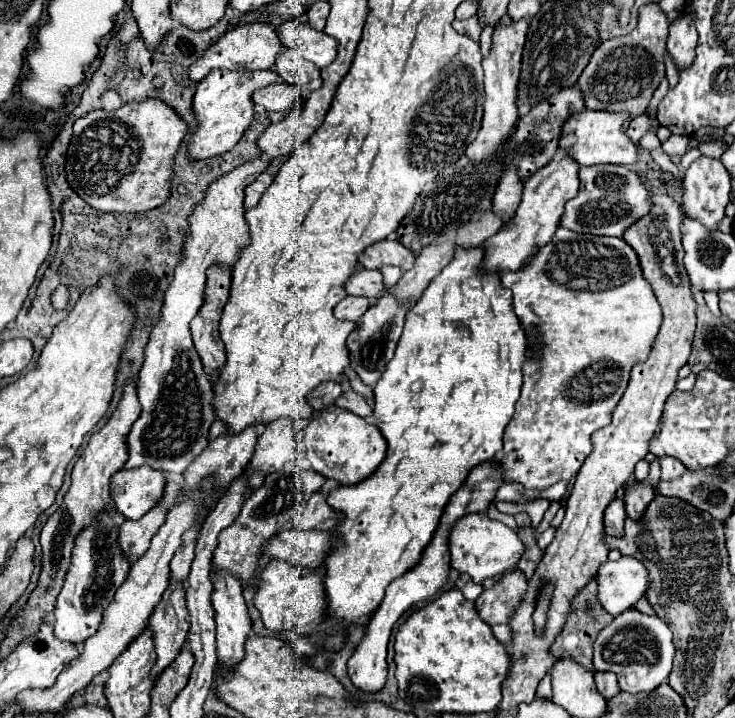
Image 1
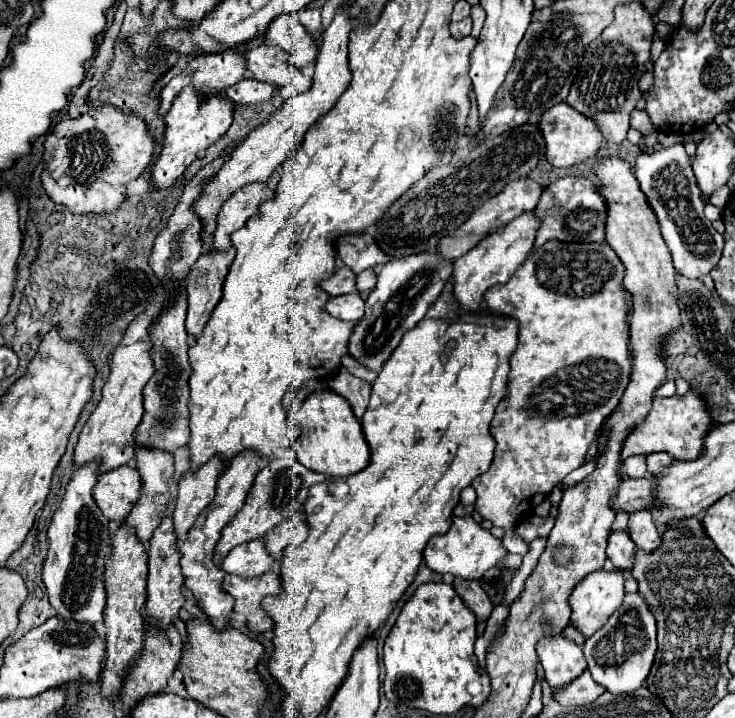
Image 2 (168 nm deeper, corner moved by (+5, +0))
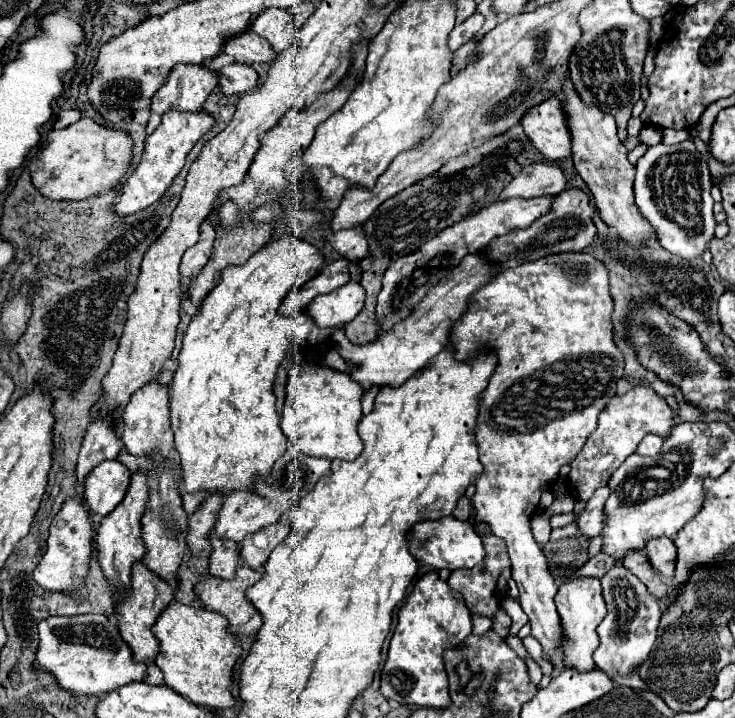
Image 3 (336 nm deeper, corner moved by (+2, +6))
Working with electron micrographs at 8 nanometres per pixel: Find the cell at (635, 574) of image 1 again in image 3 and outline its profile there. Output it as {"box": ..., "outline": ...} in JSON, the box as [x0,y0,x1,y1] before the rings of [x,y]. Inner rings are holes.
{"box":[556,576,606,672],"outline":[[[578,576],[578,578],[572,578],[572,580],[564,582],[558,588],[558,594],[556,594],[556,606],[558,606],[560,618],[562,618],[564,634],[568,638],[568,642],[562,648],[566,668],[574,668],[574,670],[580,670],[580,672],[592,670],[594,668],[592,654],[598,648],[596,626],[606,616],[606,602],[604,602],[604,596],[602,596],[600,578],[582,578],[582,576]]]}

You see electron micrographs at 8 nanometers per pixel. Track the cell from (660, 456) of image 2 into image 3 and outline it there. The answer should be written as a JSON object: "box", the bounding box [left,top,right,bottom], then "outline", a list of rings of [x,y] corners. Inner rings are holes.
{"box":[638,436,664,456],"outline":[[[646,436],[640,444],[638,444],[638,454],[640,456],[656,456],[658,452],[660,452],[660,448],[662,448],[662,444],[664,444],[664,440],[660,440],[660,436]]]}

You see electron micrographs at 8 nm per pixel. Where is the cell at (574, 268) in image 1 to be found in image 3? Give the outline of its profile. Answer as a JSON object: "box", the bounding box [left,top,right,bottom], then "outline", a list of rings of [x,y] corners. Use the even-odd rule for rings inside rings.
{"box":[450,252,624,670],"outline":[[[562,252],[496,274],[496,278],[468,300],[468,310],[454,324],[450,336],[458,360],[472,356],[480,344],[490,344],[498,354],[498,368],[484,392],[476,424],[476,442],[480,446],[484,472],[476,480],[472,504],[476,508],[476,520],[486,520],[492,532],[506,542],[512,560],[512,578],[520,590],[520,606],[532,624],[530,634],[542,644],[544,654],[558,670],[566,670],[564,652],[560,652],[564,632],[554,604],[558,584],[548,570],[540,544],[530,532],[530,520],[538,510],[542,492],[552,490],[560,468],[576,458],[588,436],[596,430],[604,404],[616,394],[616,382],[624,376],[624,354],[614,342],[612,310],[614,300],[610,296],[608,270],[604,264],[588,252]]]}

